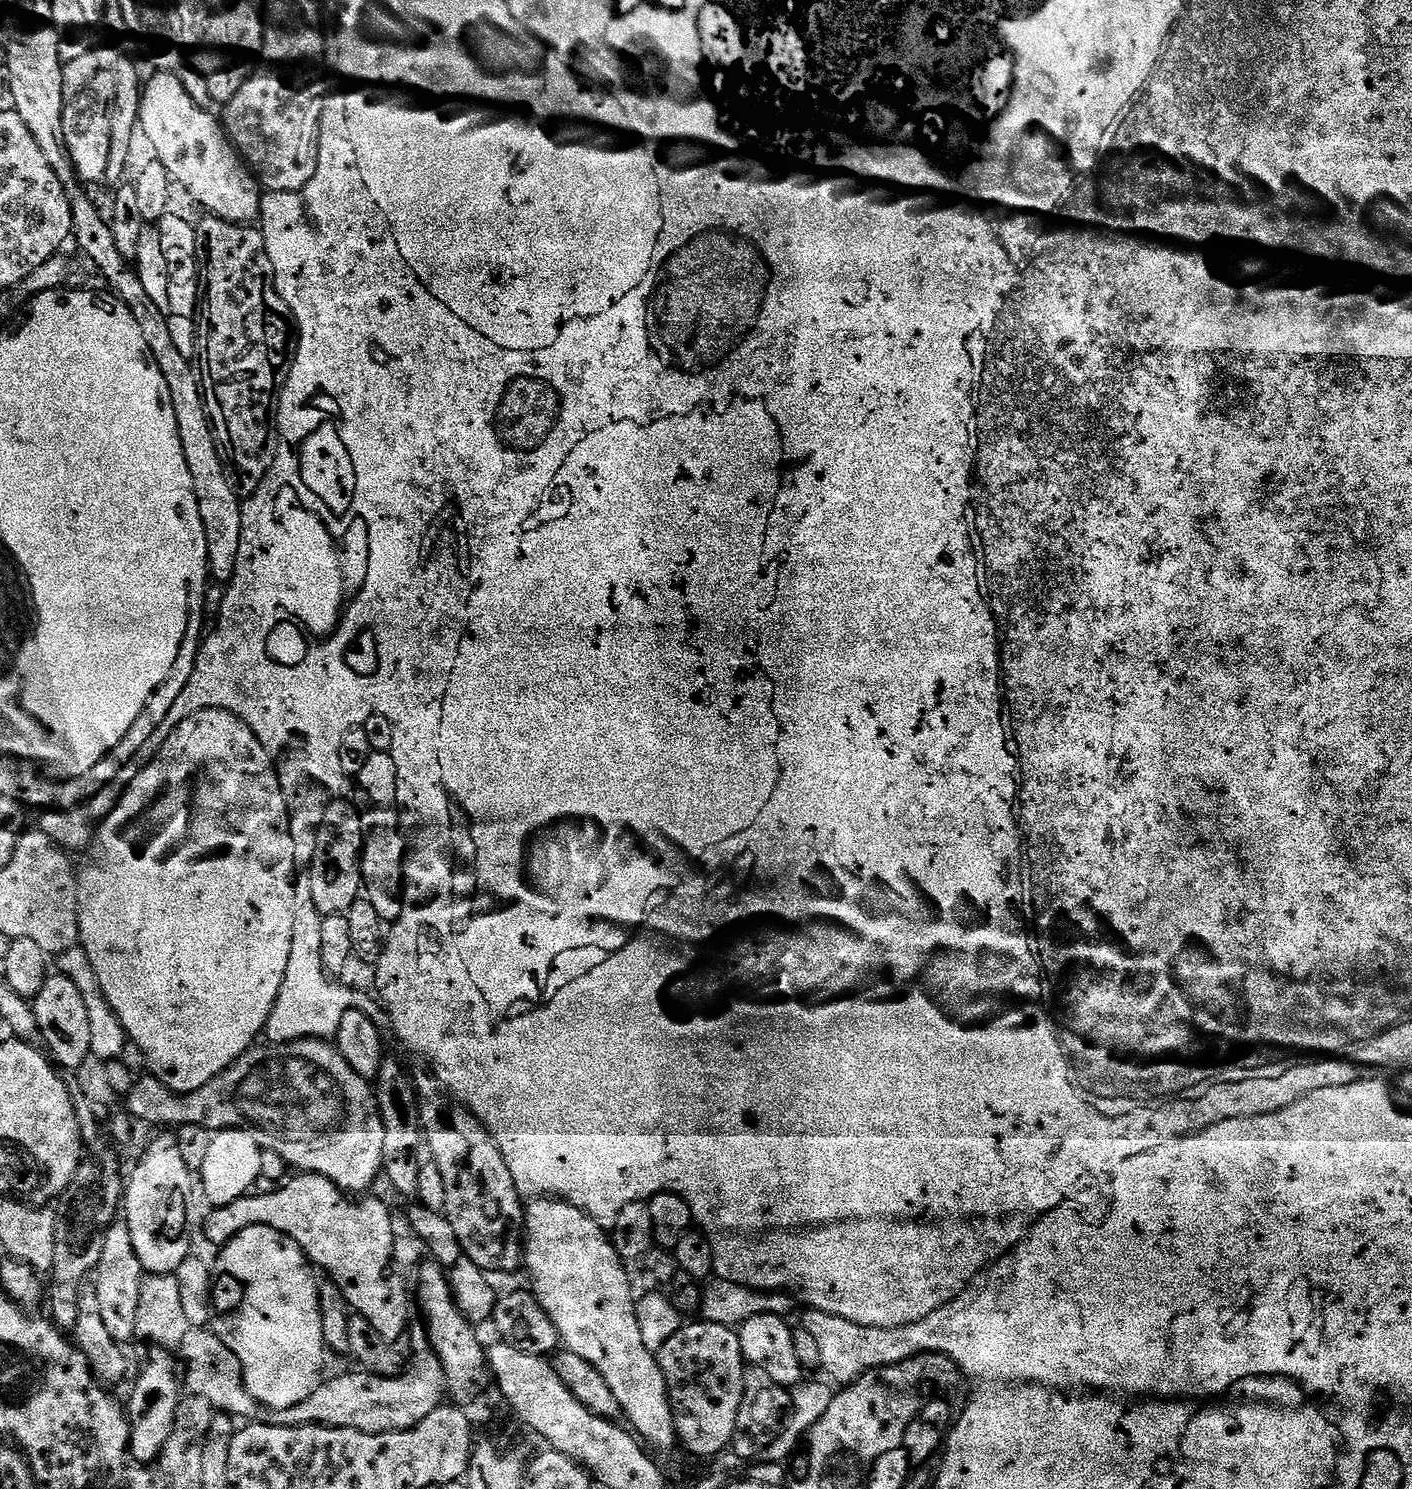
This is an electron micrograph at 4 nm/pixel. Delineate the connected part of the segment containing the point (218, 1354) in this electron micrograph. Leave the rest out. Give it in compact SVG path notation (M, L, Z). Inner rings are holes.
M423 1327L411 1329L412 1332L412 1365L405 1367L400 1375L388 1379L377 1379L369 1373L364 1373L364 1380L360 1380L360 1416L300 1416L302 1406L354 1406L354 1378L358 1378L358 1370L345 1371L343 1376L336 1376L333 1380L325 1379L316 1387L314 1394L306 1398L293 1408L282 1408L273 1410L263 1407L254 1397L248 1393L244 1385L244 1378L240 1374L240 1369L233 1358L232 1353L221 1340L218 1339L210 1330L203 1328L193 1328L186 1334L186 1338L181 1342L178 1352L184 1355L184 1368L188 1373L182 1376L183 1383L187 1391L194 1396L206 1398L206 1402L212 1404L213 1409L229 1412L232 1416L241 1416L241 1421L256 1422L261 1424L280 1424L283 1428L300 1428L303 1424L325 1424L327 1428L353 1428L363 1432L394 1432L397 1430L411 1429L412 1425L422 1422L436 1408L441 1407L442 1401L446 1396L446 1385L444 1383L444 1368L440 1365L440 1360L432 1350L432 1345L428 1342L428 1333ZM364 1384L376 1384L372 1396L364 1392Z

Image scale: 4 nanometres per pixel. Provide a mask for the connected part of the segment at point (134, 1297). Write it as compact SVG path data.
M127 1223L113 1224L102 1241L102 1258L94 1273L94 1291L98 1298L98 1314L102 1314L102 1322L110 1333L110 1338L114 1338L118 1345L127 1345L127 1340L131 1341L136 1335L138 1294L142 1294L145 1275L142 1262L134 1250Z

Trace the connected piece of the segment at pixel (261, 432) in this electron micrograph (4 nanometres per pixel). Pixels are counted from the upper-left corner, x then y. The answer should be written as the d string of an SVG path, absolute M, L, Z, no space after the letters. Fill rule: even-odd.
M211 214L203 217L201 224L195 225L196 246L202 257L202 314L208 319L208 337L203 337L202 351L198 356L198 379L204 393L204 409L208 412L208 418L212 422L212 434L216 438L216 450L220 453L220 461L225 464L228 471L228 482L231 484L236 495L247 498L256 493L260 483L264 481L264 475L270 470L270 466L276 457L276 405L280 402L280 390L284 387L284 377L288 375L290 367L290 353L294 348L294 332L290 327L288 307L282 302L282 298L276 293L276 282L272 270L272 263L266 250L263 231L256 226L231 224L225 220L219 220Z

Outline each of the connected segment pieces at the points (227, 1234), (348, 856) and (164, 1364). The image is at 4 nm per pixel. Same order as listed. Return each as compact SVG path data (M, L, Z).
M300 1174L297 1180L289 1179L277 1192L264 1192L261 1196L249 1194L229 1204L221 1204L211 1209L208 1221L204 1224L204 1236L215 1246L229 1244L242 1230L250 1226L270 1226L286 1234L304 1251L304 1255L317 1269L328 1272L327 1279L338 1286L355 1315L370 1322L381 1338L394 1342L409 1327L408 1292L400 1280L388 1280L388 1267L393 1267L392 1215L382 1202L371 1198L352 1199L340 1191L336 1183L326 1176Z
M343 798L333 800L322 818L322 826L316 832L316 853L310 869L310 894L314 894L314 906L322 917L347 914L356 900L362 896L360 855L364 849L364 827L360 812Z
M156 1354L152 1361L140 1372L140 1381L136 1384L136 1389L132 1392L132 1397L126 1400L126 1415L128 1427L130 1429L130 1456L133 1461L140 1464L151 1465L158 1457L160 1452L168 1444L170 1434L174 1430L174 1418L182 1399L182 1384L175 1376L176 1368L172 1365L171 1355Z

